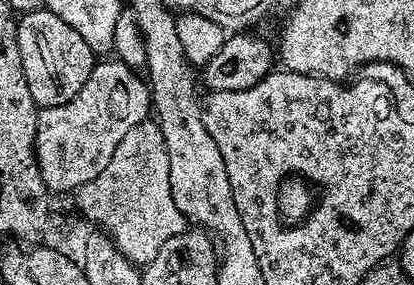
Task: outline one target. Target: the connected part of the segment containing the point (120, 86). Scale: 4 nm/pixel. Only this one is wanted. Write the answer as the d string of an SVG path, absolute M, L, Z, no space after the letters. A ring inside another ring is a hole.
M103 59L89 71L85 87L69 103L40 108L35 136L35 158L45 187L55 195L66 189L78 191L87 185L113 159L117 143L152 112L148 82L138 77L132 66L118 59ZM111 60L111 61L107 61ZM143 80L143 81L142 81Z

